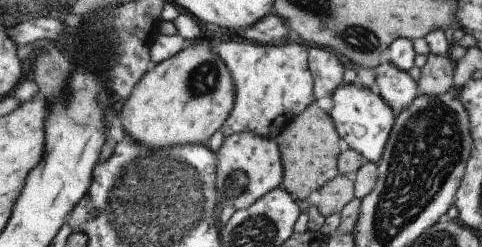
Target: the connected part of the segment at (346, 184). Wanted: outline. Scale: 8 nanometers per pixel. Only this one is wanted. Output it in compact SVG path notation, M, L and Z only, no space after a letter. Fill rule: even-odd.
M339 175L319 189L316 208L321 216L327 217L339 213L353 197L352 177Z

